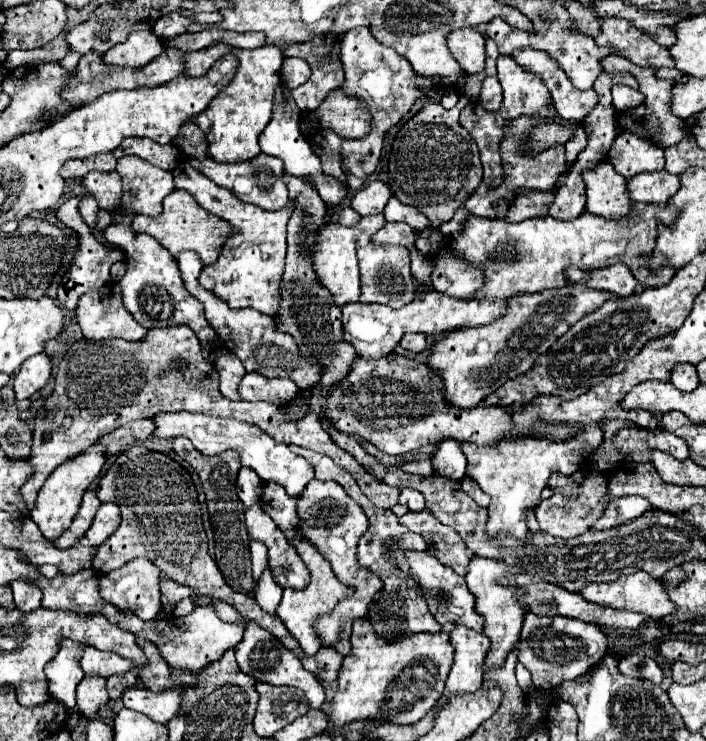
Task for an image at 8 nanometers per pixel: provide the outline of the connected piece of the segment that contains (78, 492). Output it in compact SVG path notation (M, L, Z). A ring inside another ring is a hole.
M89 446L85 452L81 452L79 456L75 456L73 460L61 464L43 484L43 488L39 490L39 496L37 496L37 502L35 502L35 508L31 510L31 520L39 526L41 534L45 538L49 538L49 542L55 542L63 530L69 528L73 516L77 514L79 510L79 504L81 504L81 496L83 492L89 488L89 484L97 478L97 474L101 472L105 464L105 448L103 446Z

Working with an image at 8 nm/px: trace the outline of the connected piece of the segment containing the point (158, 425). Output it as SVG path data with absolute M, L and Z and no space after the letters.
M161 412L159 416L153 416L153 422L155 422L153 436L157 436L157 438L179 438L179 436L189 438L193 442L193 446L203 454L213 456L213 454L221 454L225 450L237 450L241 456L241 466L255 470L263 482L281 484L289 496L301 496L301 492L313 478L313 466L305 458L291 454L291 450L285 444L273 440L265 430L261 430L253 424L237 422L233 418L213 418L213 416L191 414L191 412L173 412L173 414Z

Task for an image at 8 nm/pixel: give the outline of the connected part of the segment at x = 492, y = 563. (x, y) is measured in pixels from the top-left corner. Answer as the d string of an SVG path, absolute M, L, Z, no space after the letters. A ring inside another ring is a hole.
M473 556L471 562L469 562L469 572L465 574L465 582L467 582L471 594L475 594L475 598L477 598L477 606L475 606L477 612L485 620L483 634L491 640L491 650L487 652L483 672L489 672L493 668L501 668L501 664L505 664L507 654L513 652L515 646L519 644L523 616L527 612L525 604L521 602L521 598L525 598L525 588L497 584L497 580L503 580L503 578L509 580L509 578L513 578L517 574L525 574L525 568L521 564L511 566L511 564L505 564L505 560L483 558L483 556Z

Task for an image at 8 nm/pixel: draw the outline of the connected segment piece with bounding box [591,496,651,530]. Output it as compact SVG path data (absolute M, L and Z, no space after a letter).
M621 496L621 498L615 498L615 500L611 500L607 504L605 512L593 522L591 530L609 530L609 528L621 526L625 522L631 522L631 520L639 518L649 508L651 508L649 500L645 500L641 496Z

